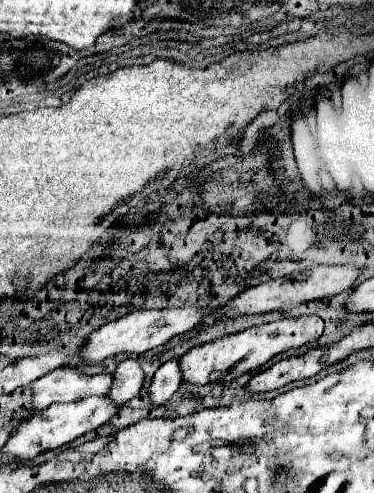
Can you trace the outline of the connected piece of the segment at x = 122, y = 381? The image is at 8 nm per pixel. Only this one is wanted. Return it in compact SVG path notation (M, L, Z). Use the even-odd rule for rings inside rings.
M123 360L117 370L113 372L113 386L109 388L107 396L117 400L115 404L125 404L127 400L135 398L143 386L143 370L137 360Z

